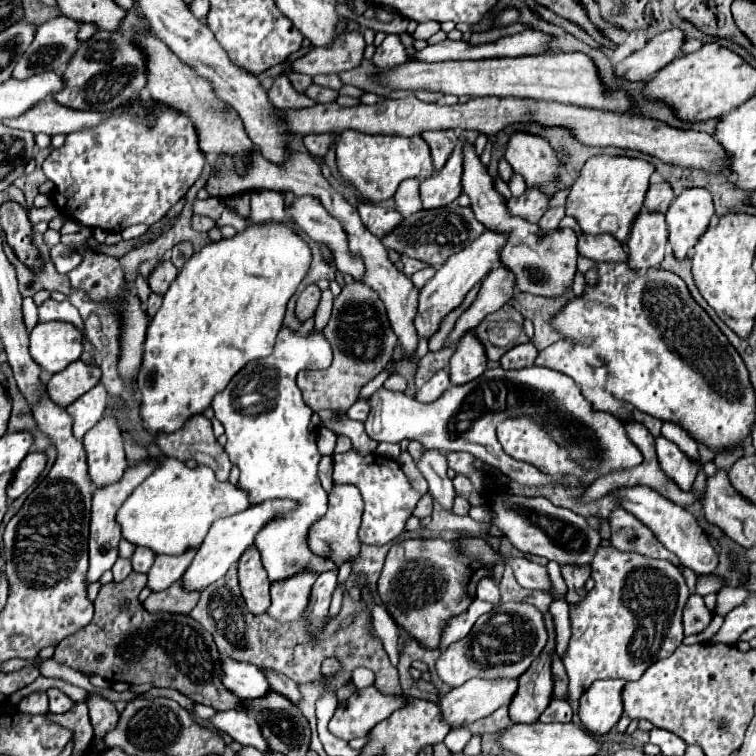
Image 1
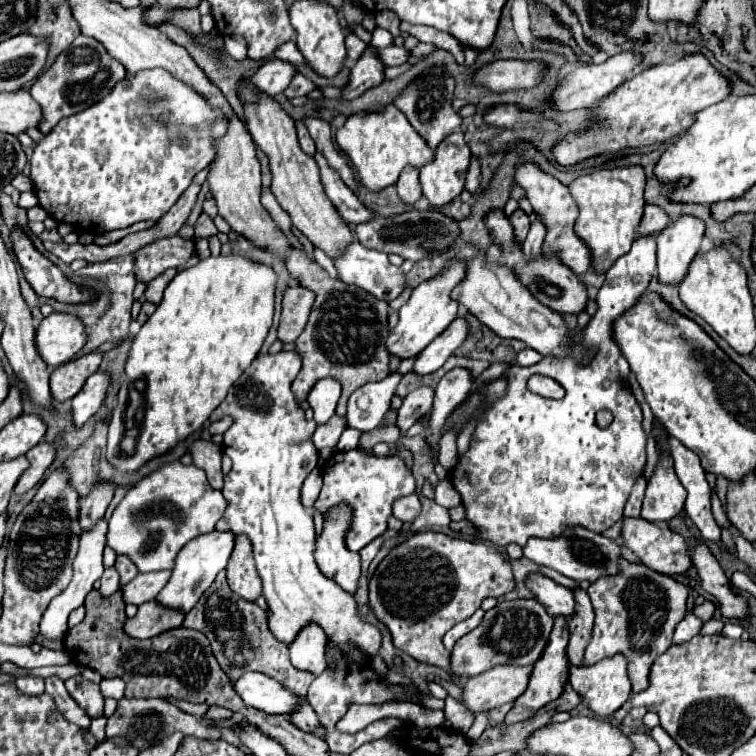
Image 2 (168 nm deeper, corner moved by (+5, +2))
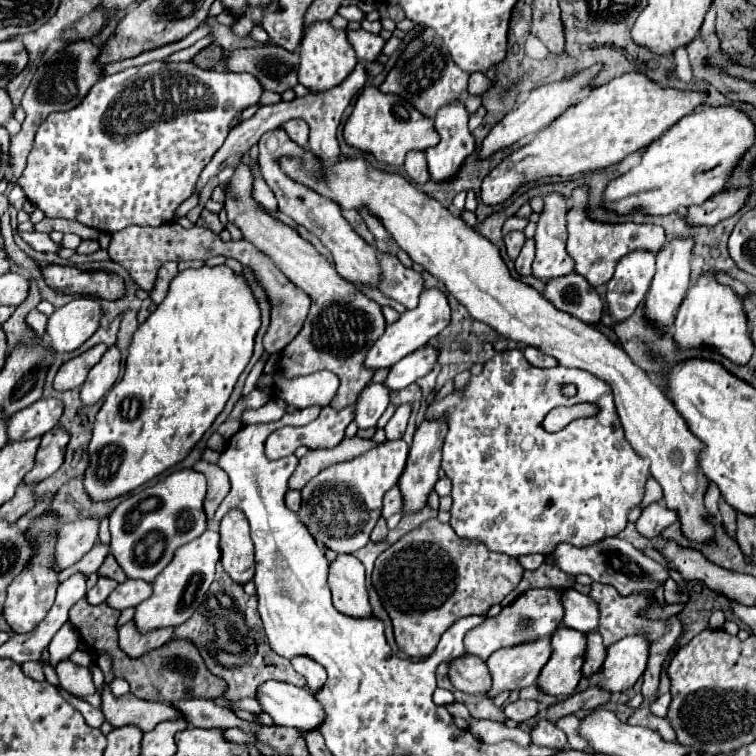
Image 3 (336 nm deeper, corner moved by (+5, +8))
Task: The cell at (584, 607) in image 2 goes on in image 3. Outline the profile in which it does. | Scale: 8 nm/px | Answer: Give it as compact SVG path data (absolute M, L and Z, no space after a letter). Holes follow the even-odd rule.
M588 633L586 637L588 637L588 651L586 651L586 663L582 667L582 673L588 679L588 675L596 673L602 667L604 655L606 655L606 647L602 643L600 633Z

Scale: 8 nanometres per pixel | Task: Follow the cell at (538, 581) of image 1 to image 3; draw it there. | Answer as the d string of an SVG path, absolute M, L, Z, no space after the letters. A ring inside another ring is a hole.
M568 589L562 595L564 603L564 627L576 629L580 633L598 631L598 605L590 595L578 593L576 589Z

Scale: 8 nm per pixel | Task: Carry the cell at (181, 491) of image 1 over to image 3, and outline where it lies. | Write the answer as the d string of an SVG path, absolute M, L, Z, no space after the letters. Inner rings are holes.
M182 469L170 473L154 487L130 495L114 509L110 515L110 553L116 557L128 579L154 583L156 575L172 561L176 549L206 531L204 495L206 477L194 469Z

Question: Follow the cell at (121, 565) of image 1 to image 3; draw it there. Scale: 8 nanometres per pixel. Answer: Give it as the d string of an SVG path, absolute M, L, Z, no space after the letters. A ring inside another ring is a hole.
M100 577L98 583L96 583L92 589L88 589L88 593L86 593L86 601L88 601L90 605L100 605L100 603L104 603L106 597L112 593L112 589L114 589L116 585L118 585L116 581L106 579L106 577Z

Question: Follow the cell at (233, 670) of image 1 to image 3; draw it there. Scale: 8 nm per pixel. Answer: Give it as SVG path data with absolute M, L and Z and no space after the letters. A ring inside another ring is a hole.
M266 681L258 689L258 701L280 727L294 727L308 733L320 729L320 723L324 723L324 709L304 687L300 689L290 683Z

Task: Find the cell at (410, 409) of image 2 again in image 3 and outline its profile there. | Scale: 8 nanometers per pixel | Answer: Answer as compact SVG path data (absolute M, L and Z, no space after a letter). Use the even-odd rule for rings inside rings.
M400 405L394 413L394 417L388 421L388 425L384 427L386 431L386 439L392 441L392 439L400 439L404 435L404 429L406 429L406 423L408 423L408 417L410 417L410 405Z

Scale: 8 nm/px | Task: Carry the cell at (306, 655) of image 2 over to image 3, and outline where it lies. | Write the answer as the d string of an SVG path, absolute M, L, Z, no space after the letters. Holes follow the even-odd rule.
M296 657L292 659L292 667L296 673L300 673L306 679L306 687L316 695L320 687L326 683L326 671L320 663L308 659L308 657Z

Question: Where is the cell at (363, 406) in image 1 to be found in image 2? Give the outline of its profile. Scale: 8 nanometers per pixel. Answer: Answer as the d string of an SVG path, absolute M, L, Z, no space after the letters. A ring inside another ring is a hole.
M390 373L386 379L376 383L366 383L360 389L352 393L348 399L348 427L360 429L360 431L372 431L376 429L386 411L390 409L390 399L400 383L400 373Z

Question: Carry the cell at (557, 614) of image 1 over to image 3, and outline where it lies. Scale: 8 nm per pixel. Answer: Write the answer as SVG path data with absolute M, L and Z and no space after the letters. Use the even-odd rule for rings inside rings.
M642 633L616 641L608 647L602 669L588 681L612 693L632 689L646 669L648 647L650 643Z

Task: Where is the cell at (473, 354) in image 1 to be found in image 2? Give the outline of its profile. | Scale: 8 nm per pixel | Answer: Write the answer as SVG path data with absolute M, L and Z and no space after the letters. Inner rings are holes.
M454 367L450 369L438 383L436 387L436 395L434 395L434 407L430 413L430 429L426 435L426 441L430 445L438 445L440 439L440 431L444 421L448 419L448 415L452 413L452 409L456 409L472 391L474 387L474 377L468 369L464 367Z

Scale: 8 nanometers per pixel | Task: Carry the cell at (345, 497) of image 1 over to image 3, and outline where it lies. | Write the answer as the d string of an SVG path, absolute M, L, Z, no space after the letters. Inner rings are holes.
M338 555L338 559L330 563L328 585L332 589L334 607L344 615L356 619L372 617L364 585L364 565L354 555Z

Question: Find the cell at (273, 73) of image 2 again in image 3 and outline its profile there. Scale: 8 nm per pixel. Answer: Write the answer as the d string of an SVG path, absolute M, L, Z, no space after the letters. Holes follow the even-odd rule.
M152 61L146 63L142 67L130 67L124 69L120 73L114 73L110 77L104 77L100 81L96 81L90 89L90 93L82 99L82 103L70 111L64 113L52 113L48 115L48 119L40 125L36 137L34 137L34 145L32 151L28 155L28 165L24 169L24 173L18 179L18 185L22 187L22 191L26 193L26 197L30 199L30 203L34 203L46 217L62 217L62 219L78 219L82 225L98 229L102 233L116 233L122 231L124 227L130 225L140 225L140 227L160 227L164 223L170 223L174 219L176 209L194 193L194 187L198 183L200 171L212 161L214 153L222 147L224 139L230 133L230 121L236 119L246 107L256 105L258 99L262 95L262 87L258 83L258 79L250 73L224 73L224 71L204 71L200 67L196 67L194 63L168 63L168 61ZM116 119L142 119L142 125L150 125L148 129L134 133L134 135L112 135L108 131L108 125L118 125Z

